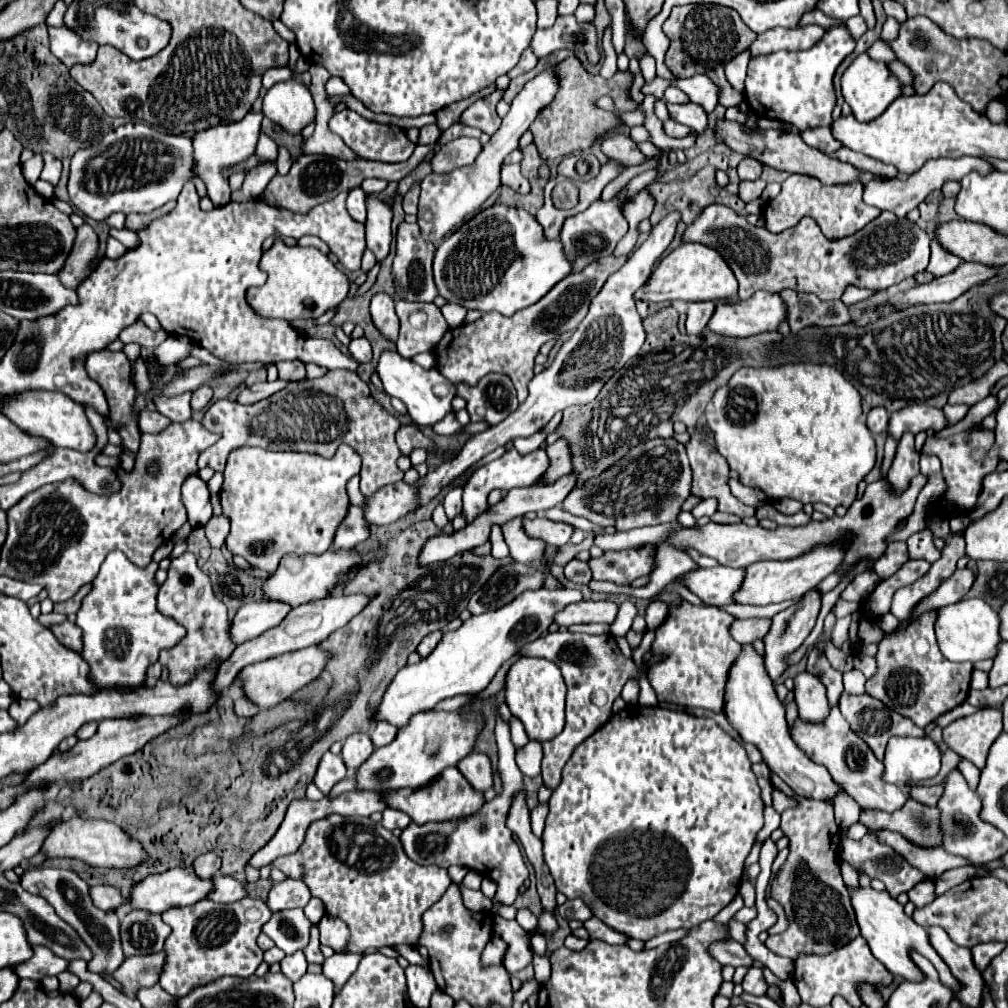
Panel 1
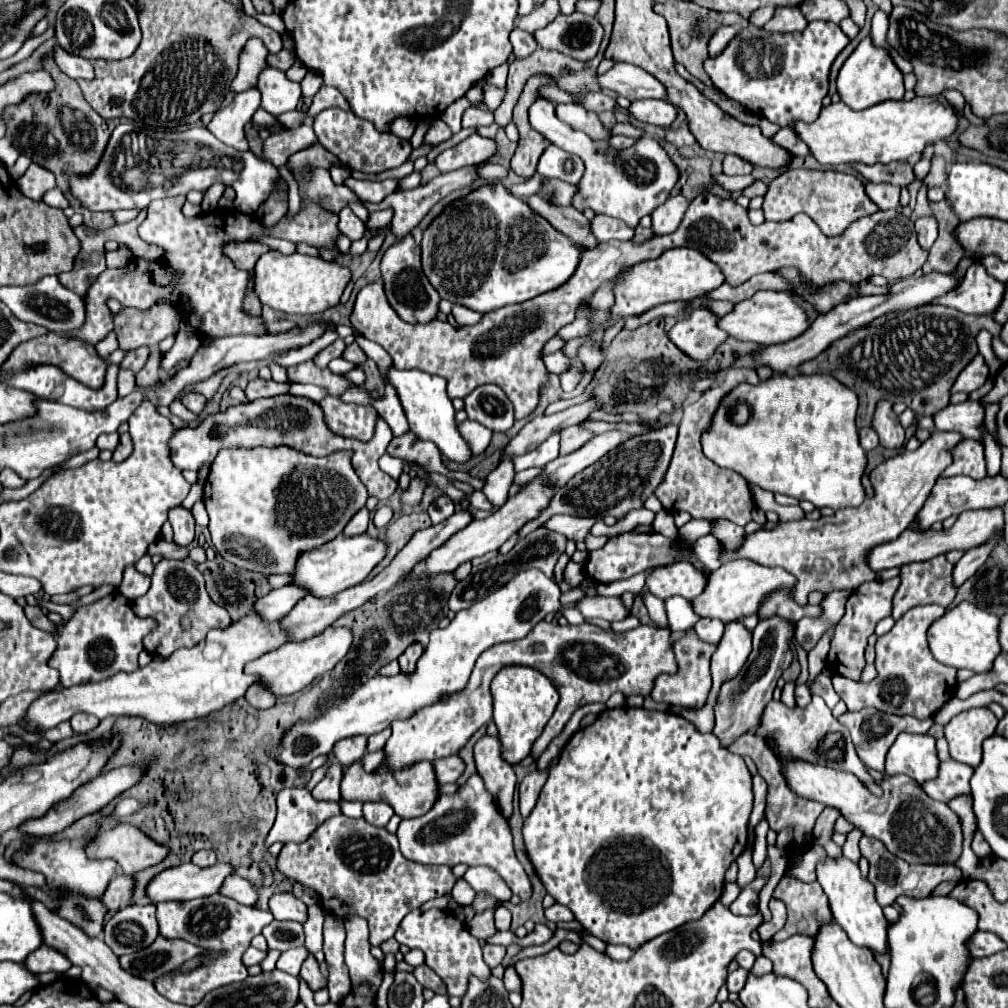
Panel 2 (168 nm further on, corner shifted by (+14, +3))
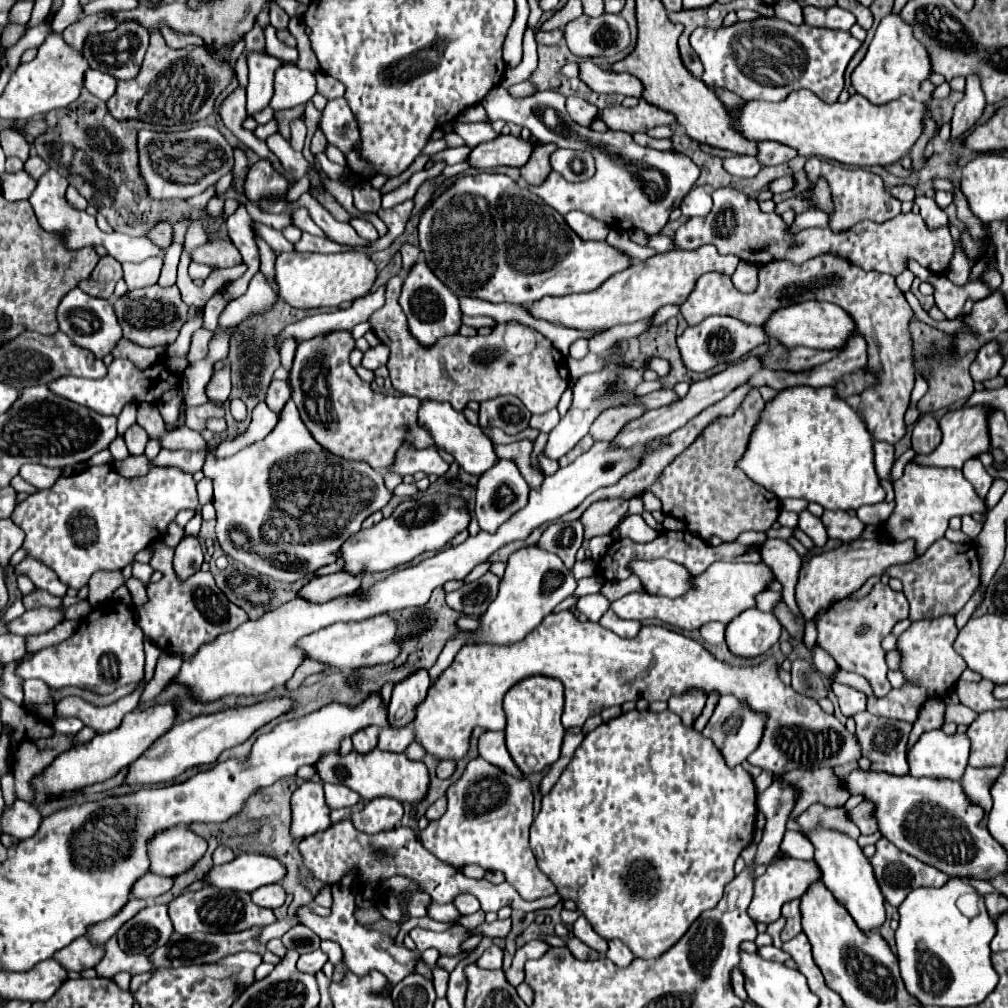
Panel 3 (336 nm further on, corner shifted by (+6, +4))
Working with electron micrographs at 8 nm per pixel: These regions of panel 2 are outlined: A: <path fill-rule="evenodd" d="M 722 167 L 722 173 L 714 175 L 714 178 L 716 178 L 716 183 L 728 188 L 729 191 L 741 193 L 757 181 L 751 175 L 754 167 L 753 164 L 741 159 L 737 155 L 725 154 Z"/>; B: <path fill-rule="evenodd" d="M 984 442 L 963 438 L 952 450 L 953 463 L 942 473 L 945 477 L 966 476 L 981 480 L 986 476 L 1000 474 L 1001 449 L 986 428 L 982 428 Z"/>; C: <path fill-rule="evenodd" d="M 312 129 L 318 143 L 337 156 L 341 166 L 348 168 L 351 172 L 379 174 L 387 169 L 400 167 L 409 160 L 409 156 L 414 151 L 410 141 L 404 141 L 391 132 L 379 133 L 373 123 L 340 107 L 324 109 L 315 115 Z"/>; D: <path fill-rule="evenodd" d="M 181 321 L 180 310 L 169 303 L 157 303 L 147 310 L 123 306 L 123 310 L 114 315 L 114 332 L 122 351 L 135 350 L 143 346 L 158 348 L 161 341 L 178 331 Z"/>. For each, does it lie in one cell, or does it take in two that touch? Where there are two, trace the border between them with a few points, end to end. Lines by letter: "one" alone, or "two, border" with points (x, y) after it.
A: two, border (722, 173), (727, 175), (750, 174)
B: two, border (983, 444), (985, 472), (987, 475)
C: one
D: one

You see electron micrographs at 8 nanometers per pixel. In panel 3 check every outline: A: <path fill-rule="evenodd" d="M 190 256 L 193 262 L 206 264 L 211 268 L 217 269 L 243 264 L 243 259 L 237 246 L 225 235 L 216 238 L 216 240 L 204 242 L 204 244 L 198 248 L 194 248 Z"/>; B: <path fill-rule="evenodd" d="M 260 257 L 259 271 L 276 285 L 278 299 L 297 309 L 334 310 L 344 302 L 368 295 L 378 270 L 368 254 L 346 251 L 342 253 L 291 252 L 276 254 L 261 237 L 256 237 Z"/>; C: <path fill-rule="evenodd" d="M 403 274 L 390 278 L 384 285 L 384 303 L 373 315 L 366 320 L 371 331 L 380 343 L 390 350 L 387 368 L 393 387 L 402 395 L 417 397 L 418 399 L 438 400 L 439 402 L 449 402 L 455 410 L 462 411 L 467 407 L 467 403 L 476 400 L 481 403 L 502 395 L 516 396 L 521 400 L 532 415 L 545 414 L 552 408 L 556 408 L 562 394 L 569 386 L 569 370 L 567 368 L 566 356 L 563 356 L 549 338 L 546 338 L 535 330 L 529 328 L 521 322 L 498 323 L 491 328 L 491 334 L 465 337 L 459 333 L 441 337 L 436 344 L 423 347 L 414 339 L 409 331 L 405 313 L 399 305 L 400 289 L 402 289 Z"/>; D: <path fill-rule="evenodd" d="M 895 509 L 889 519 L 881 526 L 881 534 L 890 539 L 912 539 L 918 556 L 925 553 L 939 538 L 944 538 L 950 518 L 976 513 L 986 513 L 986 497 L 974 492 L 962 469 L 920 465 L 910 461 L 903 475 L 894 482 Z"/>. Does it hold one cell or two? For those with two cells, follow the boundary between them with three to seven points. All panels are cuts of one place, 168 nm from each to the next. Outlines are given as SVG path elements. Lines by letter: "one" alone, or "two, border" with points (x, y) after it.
A: one
B: two, border (276, 254), (273, 263), (273, 283)
C: one
D: one

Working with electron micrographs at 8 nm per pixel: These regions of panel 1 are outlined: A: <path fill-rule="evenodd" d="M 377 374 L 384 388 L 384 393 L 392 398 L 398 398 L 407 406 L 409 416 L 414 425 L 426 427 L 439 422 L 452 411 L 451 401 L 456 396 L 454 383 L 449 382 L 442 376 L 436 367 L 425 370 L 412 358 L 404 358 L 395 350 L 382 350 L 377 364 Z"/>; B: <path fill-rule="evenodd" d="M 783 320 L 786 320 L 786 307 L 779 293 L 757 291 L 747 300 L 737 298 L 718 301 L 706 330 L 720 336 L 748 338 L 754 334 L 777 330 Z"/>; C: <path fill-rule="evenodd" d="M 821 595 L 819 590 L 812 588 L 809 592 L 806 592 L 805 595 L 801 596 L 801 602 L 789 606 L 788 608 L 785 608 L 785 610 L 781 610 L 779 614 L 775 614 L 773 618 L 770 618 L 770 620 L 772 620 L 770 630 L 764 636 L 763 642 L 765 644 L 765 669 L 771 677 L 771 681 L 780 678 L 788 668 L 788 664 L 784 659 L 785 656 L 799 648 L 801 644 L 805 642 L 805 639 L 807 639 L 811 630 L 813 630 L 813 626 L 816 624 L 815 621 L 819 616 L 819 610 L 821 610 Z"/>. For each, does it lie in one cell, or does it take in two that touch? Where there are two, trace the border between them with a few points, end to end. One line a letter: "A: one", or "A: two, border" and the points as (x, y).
A: one
B: one
C: one

